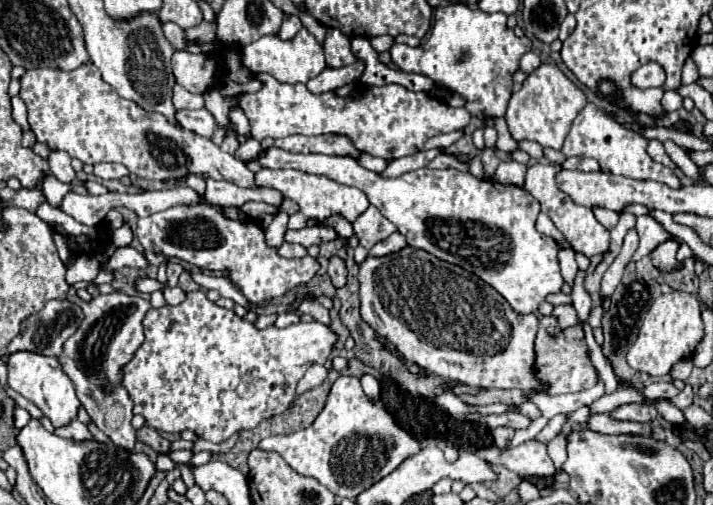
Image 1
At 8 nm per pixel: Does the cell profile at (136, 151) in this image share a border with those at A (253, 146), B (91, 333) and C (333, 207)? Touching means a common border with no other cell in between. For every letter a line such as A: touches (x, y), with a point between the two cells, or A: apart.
A: touches (239, 159)
B: apart
C: touches (253, 180)

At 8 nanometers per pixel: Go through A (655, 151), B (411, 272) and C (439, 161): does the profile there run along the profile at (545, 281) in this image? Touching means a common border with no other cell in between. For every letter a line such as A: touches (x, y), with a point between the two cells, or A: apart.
A: apart
B: touches (476, 275)
C: touches (447, 167)

